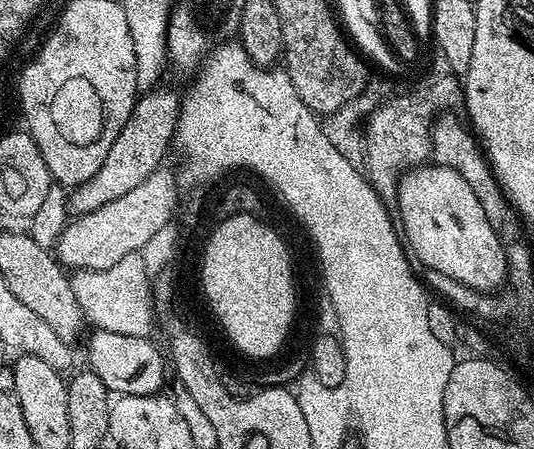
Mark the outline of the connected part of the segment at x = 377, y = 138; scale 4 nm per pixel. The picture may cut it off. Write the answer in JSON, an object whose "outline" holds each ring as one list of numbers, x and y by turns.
{"outline":[[441,75,434,76,433,81,413,89,410,93,394,95,377,110,367,121,365,134,365,164,363,172,371,187,381,196,383,207,391,223,400,226,401,212,397,198,397,184,401,174,410,167,428,162,431,157,431,130,435,118,441,114,444,105,457,101,457,89,462,82,455,77,445,81]]}

